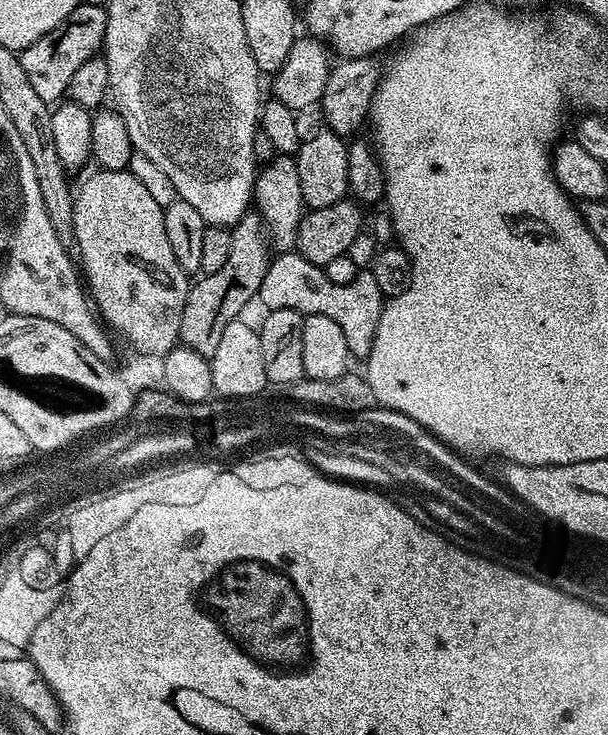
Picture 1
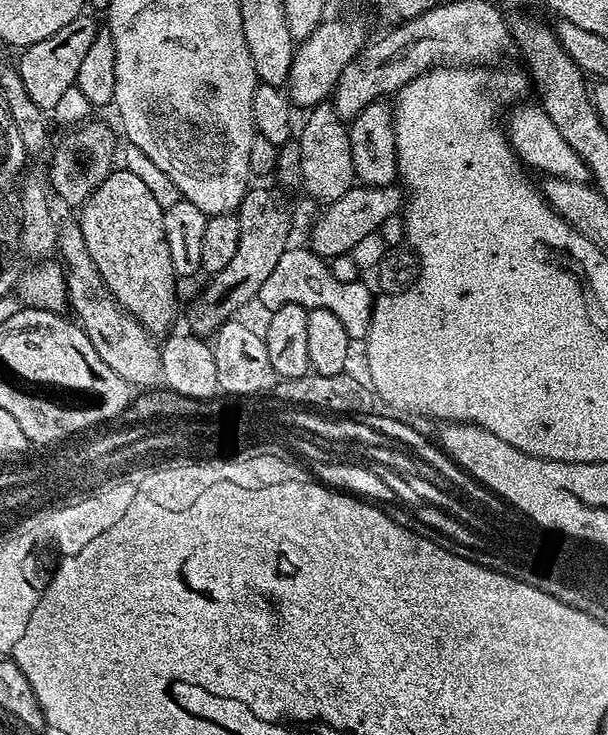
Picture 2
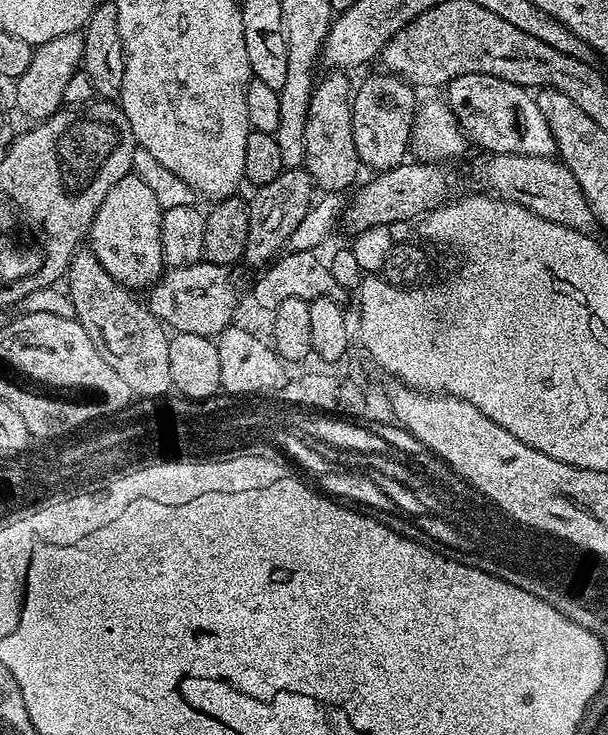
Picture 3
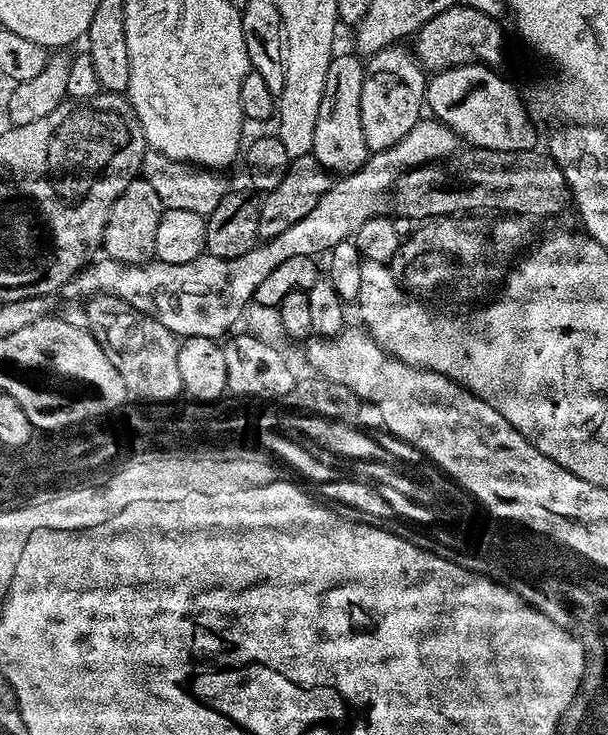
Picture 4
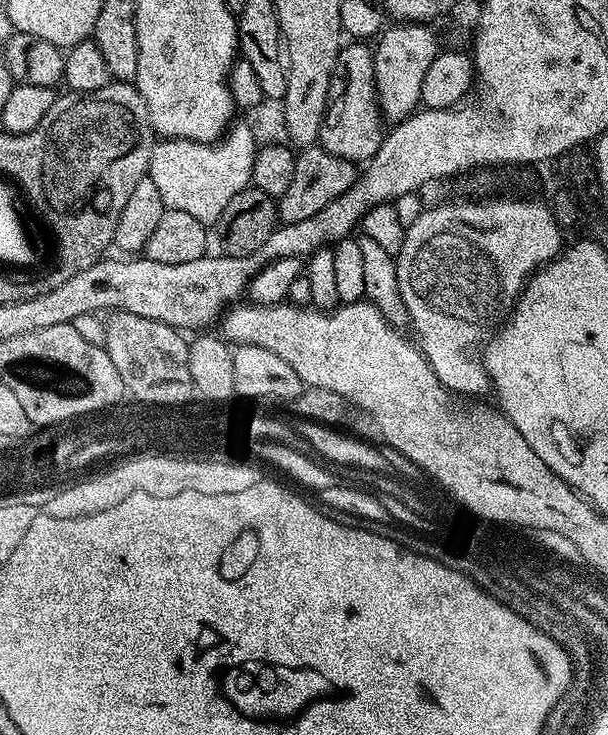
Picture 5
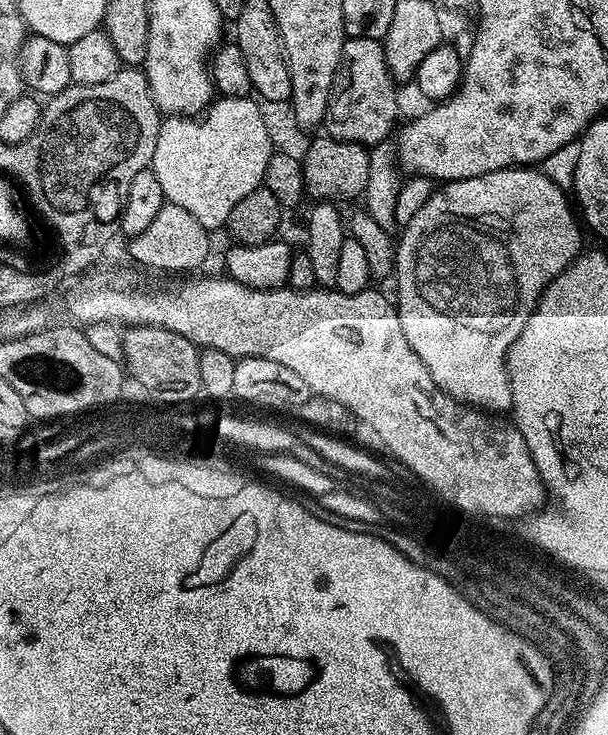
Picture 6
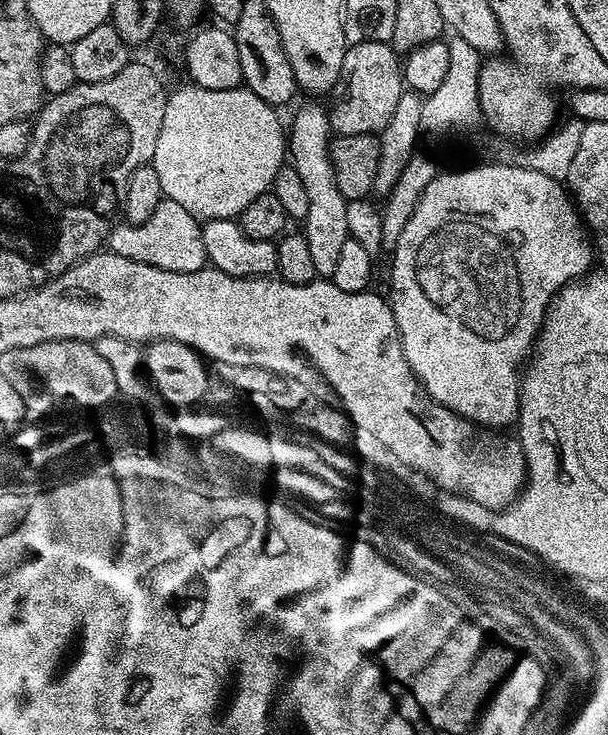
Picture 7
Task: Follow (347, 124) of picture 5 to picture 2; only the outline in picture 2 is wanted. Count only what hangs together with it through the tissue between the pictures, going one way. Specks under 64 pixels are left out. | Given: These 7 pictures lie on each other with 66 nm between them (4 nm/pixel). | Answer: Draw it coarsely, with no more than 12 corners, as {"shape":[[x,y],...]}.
{"shape":[[317,104],[298,132],[300,183],[320,206],[357,183],[345,121]]}

